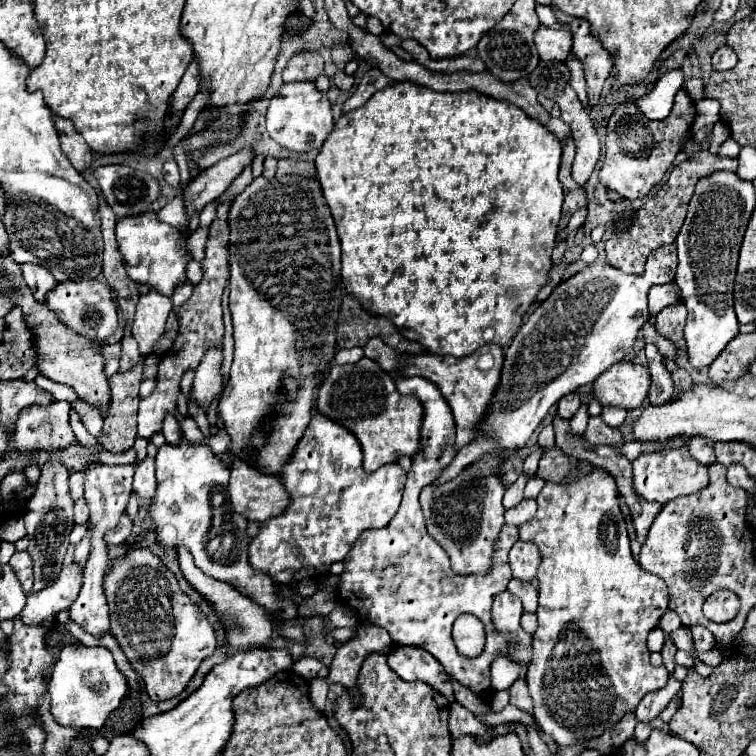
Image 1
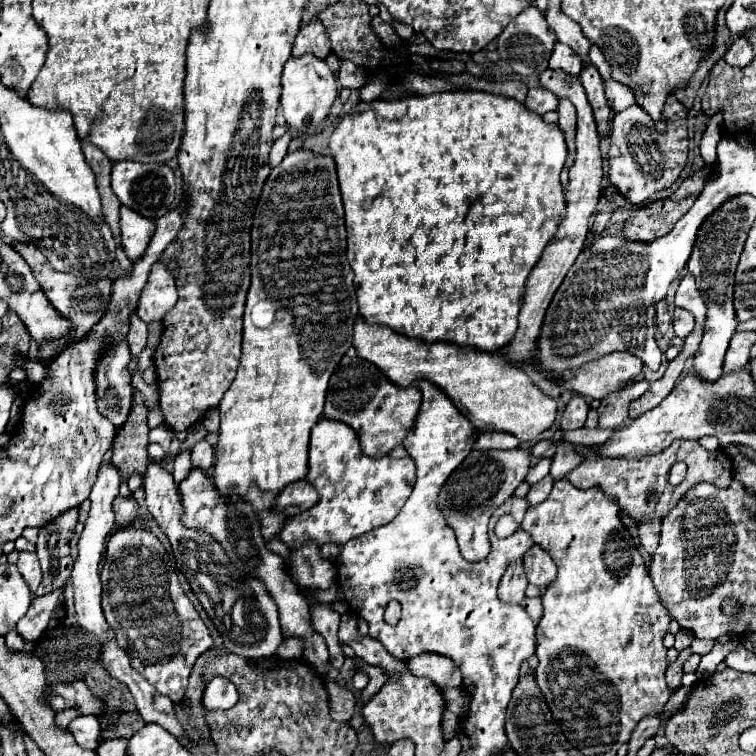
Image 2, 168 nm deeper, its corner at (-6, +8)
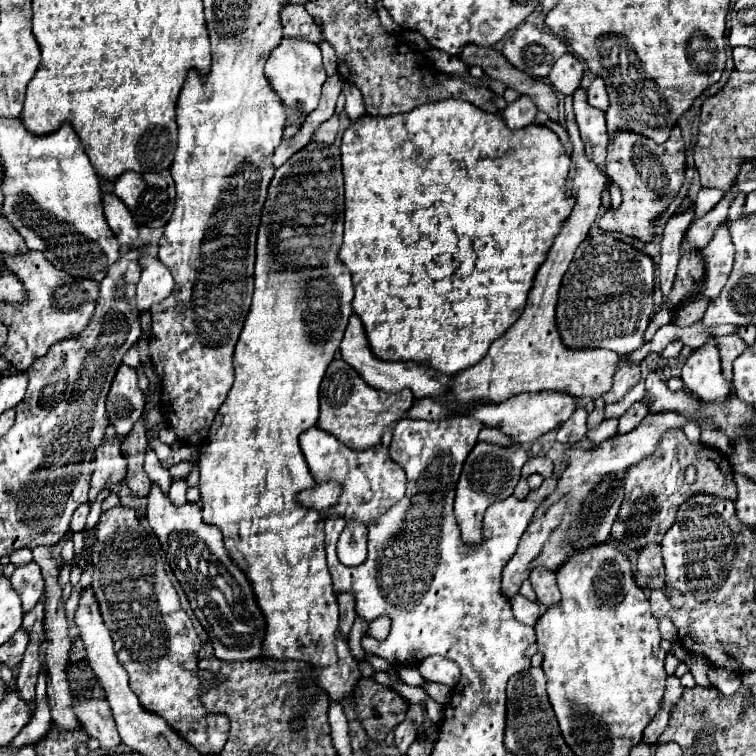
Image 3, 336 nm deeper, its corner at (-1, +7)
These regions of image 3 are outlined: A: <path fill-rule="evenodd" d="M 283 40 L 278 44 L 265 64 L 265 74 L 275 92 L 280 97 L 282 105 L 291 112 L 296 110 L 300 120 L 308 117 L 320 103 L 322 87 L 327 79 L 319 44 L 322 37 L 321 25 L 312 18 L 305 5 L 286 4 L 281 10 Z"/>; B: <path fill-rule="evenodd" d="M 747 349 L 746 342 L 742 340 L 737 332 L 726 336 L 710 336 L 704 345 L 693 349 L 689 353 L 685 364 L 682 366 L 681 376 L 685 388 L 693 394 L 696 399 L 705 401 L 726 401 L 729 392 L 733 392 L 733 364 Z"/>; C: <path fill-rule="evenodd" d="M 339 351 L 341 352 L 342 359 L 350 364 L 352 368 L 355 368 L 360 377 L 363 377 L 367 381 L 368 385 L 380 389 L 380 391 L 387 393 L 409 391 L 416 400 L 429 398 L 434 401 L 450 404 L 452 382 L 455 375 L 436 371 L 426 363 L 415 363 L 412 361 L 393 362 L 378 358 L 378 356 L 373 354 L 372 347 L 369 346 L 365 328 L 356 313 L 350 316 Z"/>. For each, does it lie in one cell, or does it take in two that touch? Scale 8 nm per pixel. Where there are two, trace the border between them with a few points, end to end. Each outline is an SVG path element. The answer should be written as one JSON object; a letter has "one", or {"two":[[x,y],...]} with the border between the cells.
{"A":{"two":[[283,38],[305,39],[318,45]]},"B":{"two":[[717,337],[716,344],[720,359],[720,372],[731,383]]},"C":"one"}

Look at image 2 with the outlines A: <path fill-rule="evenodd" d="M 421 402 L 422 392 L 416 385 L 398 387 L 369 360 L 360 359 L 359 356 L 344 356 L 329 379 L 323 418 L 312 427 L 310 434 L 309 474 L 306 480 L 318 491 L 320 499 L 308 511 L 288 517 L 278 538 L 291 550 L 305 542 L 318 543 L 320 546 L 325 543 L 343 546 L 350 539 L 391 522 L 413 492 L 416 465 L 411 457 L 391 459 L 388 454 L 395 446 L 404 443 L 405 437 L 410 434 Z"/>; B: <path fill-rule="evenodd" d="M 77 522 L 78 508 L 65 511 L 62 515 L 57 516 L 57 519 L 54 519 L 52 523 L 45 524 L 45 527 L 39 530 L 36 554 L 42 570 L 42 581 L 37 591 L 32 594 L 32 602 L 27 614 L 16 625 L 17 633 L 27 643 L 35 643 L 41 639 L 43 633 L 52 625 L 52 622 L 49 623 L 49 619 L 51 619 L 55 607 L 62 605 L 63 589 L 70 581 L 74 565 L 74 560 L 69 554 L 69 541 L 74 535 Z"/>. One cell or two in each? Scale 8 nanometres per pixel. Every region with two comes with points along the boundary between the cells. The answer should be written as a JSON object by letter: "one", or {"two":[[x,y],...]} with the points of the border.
{"A":{"two":[[323,417],[347,424],[356,435],[360,449],[365,455],[374,458],[387,456]]},"B":{"two":[[62,590],[60,588],[52,590],[32,600]]}}

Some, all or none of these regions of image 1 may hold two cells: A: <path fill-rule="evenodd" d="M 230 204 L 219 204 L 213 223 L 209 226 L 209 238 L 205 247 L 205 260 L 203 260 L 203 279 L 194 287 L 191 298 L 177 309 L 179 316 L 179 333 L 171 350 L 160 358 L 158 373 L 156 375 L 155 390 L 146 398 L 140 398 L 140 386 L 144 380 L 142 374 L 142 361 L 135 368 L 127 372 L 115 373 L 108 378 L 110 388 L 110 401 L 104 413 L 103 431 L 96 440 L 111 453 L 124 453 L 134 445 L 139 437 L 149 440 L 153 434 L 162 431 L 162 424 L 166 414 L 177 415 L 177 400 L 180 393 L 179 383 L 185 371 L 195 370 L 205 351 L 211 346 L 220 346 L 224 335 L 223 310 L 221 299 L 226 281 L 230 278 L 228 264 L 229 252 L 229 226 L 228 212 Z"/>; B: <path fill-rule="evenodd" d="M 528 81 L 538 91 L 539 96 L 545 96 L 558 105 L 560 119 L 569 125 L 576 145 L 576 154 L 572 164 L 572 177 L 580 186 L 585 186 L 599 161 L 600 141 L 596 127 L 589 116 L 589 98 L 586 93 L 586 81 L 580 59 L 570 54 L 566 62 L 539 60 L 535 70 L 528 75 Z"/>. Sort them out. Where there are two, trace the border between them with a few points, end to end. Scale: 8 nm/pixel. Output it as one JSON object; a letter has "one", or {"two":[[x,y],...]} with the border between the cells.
{"A":{"two":[[140,398],[137,406],[136,433],[138,435]]},"B":{"two":[[566,62],[570,86],[576,93],[579,102],[587,109]]}}

